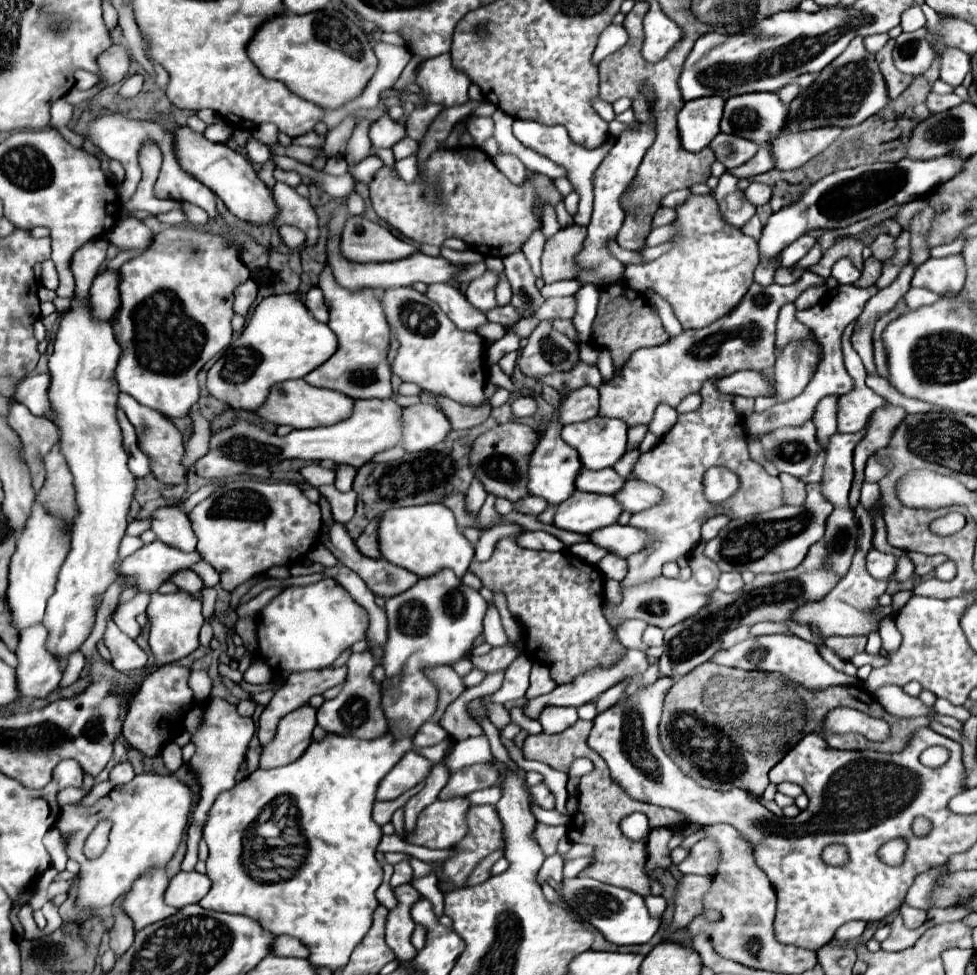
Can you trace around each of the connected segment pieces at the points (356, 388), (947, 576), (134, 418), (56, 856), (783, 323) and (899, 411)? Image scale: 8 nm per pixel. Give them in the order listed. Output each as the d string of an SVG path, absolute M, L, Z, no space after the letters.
M326 259L324 269L320 273L318 287L324 293L326 307L330 309L328 327L338 337L338 351L330 357L324 365L320 365L314 373L306 375L306 381L316 387L336 389L346 393L354 399L386 399L394 397L392 383L390 383L390 363L388 363L388 349L390 349L390 327L386 323L386 315L382 311L382 303L372 289L344 289L336 283L330 263Z
M946 561L944 565L936 567L936 571L934 571L936 579L940 579L940 581L952 581L952 579L954 579L954 573L956 573L954 561Z
M120 393L118 407L128 415L128 419L132 421L132 425L136 427L138 445L150 457L150 469L156 475L156 479L162 481L162 483L166 483L166 485L178 485L178 483L182 483L186 479L186 471L180 465L182 455L184 455L182 431L172 423L172 419L168 419L162 413L158 413L156 409L150 409L146 405L140 405L132 397L128 397L128 393Z
M50 829L50 831L46 833L44 845L46 845L46 849L48 849L50 857L52 857L52 865L54 865L58 871L64 871L68 857L66 857L66 845L64 845L64 841L62 841L58 829Z
M788 303L780 309L778 329L776 329L776 349L778 349L778 353L782 353L782 349L790 343L798 343L798 341L818 343L816 337L810 333L810 329L806 329L806 325L802 325L794 319L794 313L796 313L794 303Z
M894 405L874 411L866 437L854 449L854 481L852 481L852 489L848 495L852 509L858 505L858 499L860 499L860 487L864 481L864 467L866 467L868 457L872 457L880 447L884 447L888 443L888 437L892 435L894 425L898 425L898 421L902 417L906 417L906 411L902 407L894 407Z

